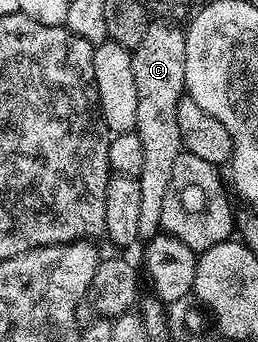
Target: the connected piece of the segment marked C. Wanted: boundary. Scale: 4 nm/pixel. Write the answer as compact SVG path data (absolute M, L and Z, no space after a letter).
M150 21L146 34L143 35L139 48L132 50L131 72L135 72L135 96L139 96L139 112L137 113L136 132L139 140L143 140L143 168L136 175L141 192L141 207L139 211L139 239L148 240L161 230L163 216L163 196L167 192L167 183L171 181L171 168L175 165L175 156L183 153L181 137L179 136L179 120L177 109L179 100L186 93L185 88L185 30L172 26L169 22Z

